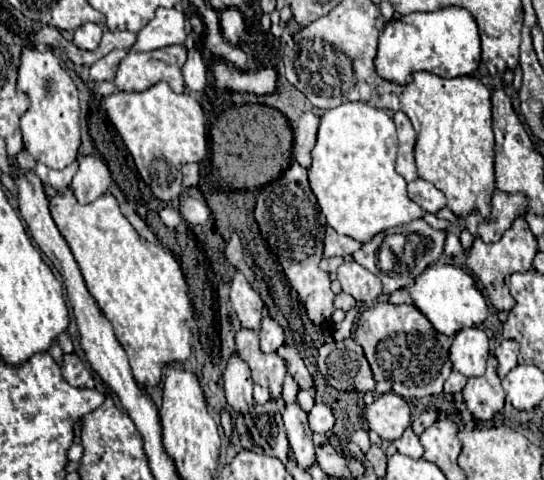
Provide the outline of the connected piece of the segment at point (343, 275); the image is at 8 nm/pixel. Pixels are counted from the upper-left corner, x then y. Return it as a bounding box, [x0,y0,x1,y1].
[338,262,384,304]

